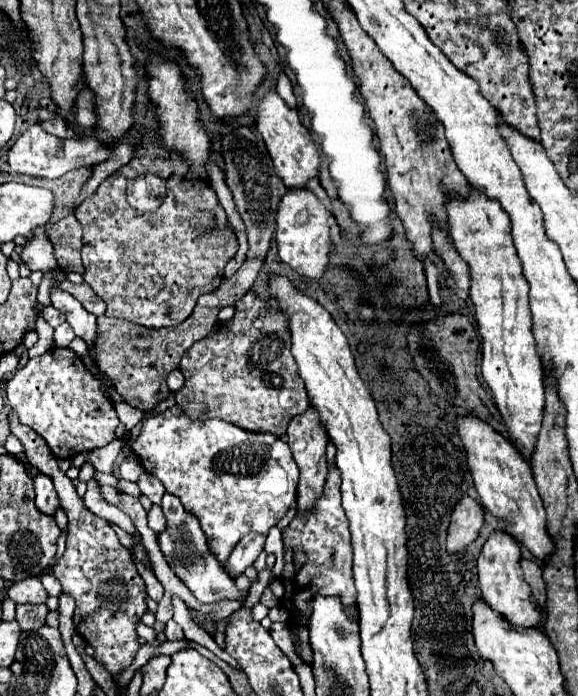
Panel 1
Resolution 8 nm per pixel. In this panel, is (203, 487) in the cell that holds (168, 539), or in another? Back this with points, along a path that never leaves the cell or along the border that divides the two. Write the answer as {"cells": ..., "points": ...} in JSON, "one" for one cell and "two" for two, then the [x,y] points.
{"cells":"two","points":[[166,492],[178,497],[186,511],[193,513],[200,520],[200,525],[208,538],[211,552],[216,554],[221,566],[225,566]]}

